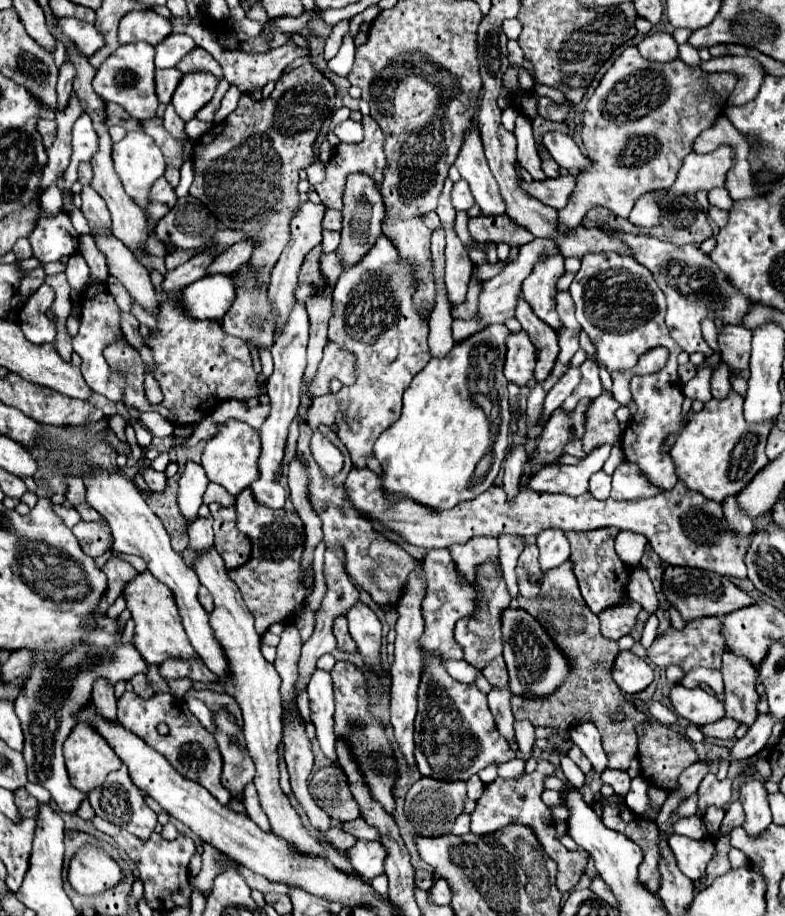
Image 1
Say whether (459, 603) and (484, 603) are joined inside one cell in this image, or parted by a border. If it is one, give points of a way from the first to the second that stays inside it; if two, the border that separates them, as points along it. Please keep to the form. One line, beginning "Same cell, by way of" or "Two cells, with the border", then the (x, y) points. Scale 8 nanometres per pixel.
Two cells, with the border (464, 659), (461, 645), (454, 637), (454, 629), (456, 623), (461, 618), (470, 616), (474, 612), (476, 592), (474, 591), (473, 584)

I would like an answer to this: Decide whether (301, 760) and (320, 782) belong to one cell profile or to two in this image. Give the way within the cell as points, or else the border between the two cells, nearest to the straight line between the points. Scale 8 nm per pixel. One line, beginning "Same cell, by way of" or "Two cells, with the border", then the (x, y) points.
Two cells, with the border (312, 774), (308, 781), (309, 792), (317, 806), (322, 808), (331, 819)

